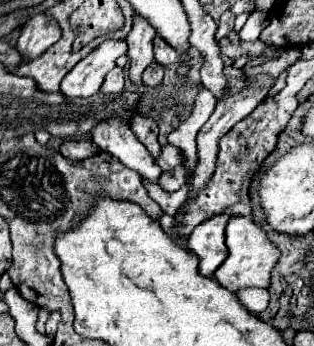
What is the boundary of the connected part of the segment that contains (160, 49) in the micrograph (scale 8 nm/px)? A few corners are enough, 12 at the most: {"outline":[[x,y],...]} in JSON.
{"outline":[[160,37],[154,39],[156,63],[170,65],[180,55]]}

